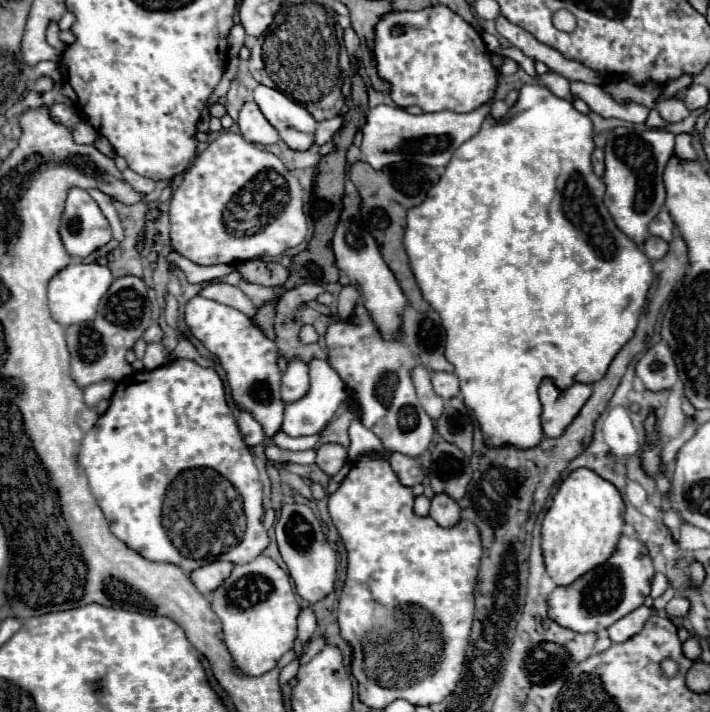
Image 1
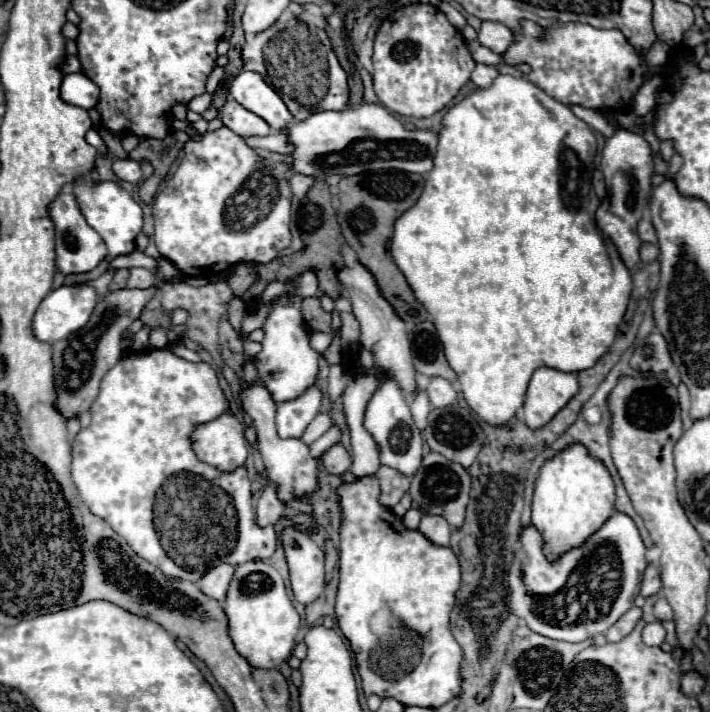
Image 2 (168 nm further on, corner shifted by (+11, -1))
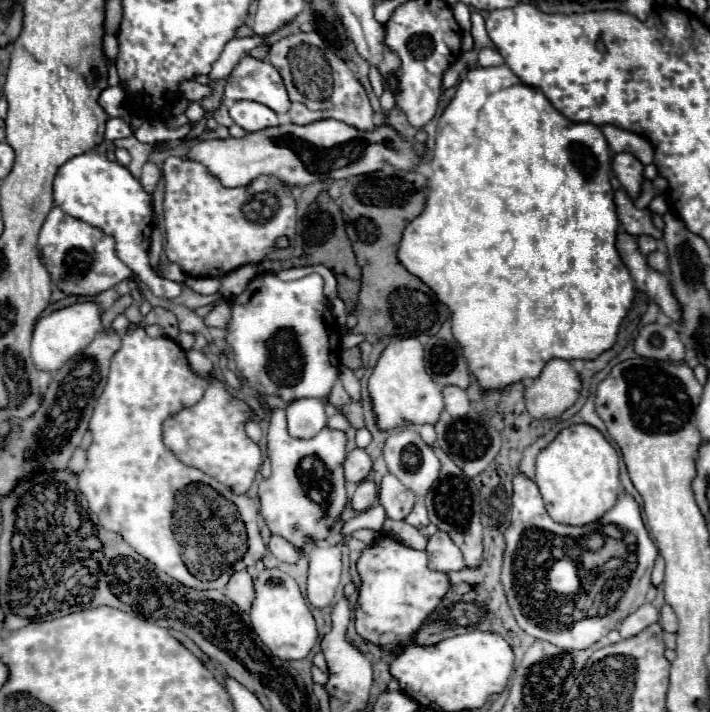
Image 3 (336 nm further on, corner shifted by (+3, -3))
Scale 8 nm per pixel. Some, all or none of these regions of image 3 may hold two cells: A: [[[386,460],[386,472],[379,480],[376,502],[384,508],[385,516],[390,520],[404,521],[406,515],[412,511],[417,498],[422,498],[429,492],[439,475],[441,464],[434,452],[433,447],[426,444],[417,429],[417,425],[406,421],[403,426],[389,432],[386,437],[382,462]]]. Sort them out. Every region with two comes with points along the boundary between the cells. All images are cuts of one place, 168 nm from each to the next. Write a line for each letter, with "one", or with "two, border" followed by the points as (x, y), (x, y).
A: two, border (386, 472), (391, 473), (418, 497)

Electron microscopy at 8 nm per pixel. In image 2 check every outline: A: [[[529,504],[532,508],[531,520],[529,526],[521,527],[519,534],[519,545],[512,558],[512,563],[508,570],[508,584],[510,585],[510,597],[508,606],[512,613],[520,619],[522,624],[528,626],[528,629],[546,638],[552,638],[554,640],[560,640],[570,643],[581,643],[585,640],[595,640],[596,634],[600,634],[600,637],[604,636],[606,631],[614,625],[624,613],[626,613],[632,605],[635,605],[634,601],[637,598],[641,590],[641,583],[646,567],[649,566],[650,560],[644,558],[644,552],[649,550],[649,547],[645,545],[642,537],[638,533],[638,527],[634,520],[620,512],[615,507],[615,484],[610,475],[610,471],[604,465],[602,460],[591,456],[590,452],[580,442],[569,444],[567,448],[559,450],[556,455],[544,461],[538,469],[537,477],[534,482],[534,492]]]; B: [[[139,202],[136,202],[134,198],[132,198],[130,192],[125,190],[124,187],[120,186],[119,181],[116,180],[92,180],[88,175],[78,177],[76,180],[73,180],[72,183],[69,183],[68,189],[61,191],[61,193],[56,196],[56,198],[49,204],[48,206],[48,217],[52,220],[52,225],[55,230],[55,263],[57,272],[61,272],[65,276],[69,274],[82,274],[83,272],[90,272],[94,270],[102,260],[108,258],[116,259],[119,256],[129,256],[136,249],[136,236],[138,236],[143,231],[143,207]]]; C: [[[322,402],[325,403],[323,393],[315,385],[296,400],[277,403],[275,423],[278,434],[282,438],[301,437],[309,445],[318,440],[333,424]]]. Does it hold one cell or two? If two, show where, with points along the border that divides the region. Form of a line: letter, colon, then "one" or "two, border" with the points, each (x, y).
A: two, border (614, 509), (582, 544), (551, 559), (544, 554), (542, 536), (531, 522)
B: two, border (67, 189), (73, 194), (78, 209), (85, 221), (105, 243), (106, 255), (108, 257)
C: two, border (323, 409), (311, 420), (301, 437)

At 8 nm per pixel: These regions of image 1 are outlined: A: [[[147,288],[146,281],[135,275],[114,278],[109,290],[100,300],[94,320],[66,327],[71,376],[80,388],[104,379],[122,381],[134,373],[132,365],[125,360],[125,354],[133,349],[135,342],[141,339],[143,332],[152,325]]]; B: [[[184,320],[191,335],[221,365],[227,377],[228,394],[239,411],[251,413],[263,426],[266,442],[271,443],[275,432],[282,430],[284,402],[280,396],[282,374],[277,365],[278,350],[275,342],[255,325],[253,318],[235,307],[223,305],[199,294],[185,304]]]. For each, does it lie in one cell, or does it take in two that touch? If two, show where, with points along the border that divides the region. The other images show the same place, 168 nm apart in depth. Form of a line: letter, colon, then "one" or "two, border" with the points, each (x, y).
A: one
B: one

